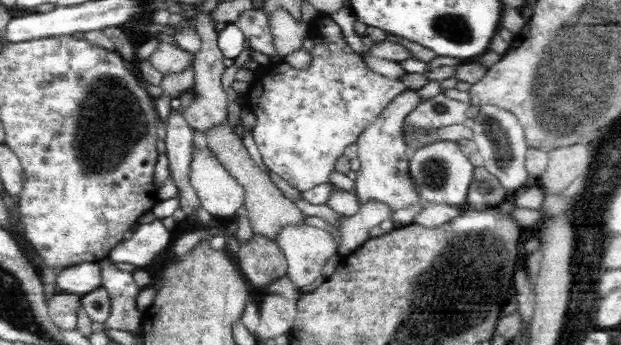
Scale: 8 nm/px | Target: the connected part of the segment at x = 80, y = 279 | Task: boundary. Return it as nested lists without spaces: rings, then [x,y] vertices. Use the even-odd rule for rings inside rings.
[[[80,263],[66,267],[56,276],[57,291],[84,296],[101,287],[99,263]]]

